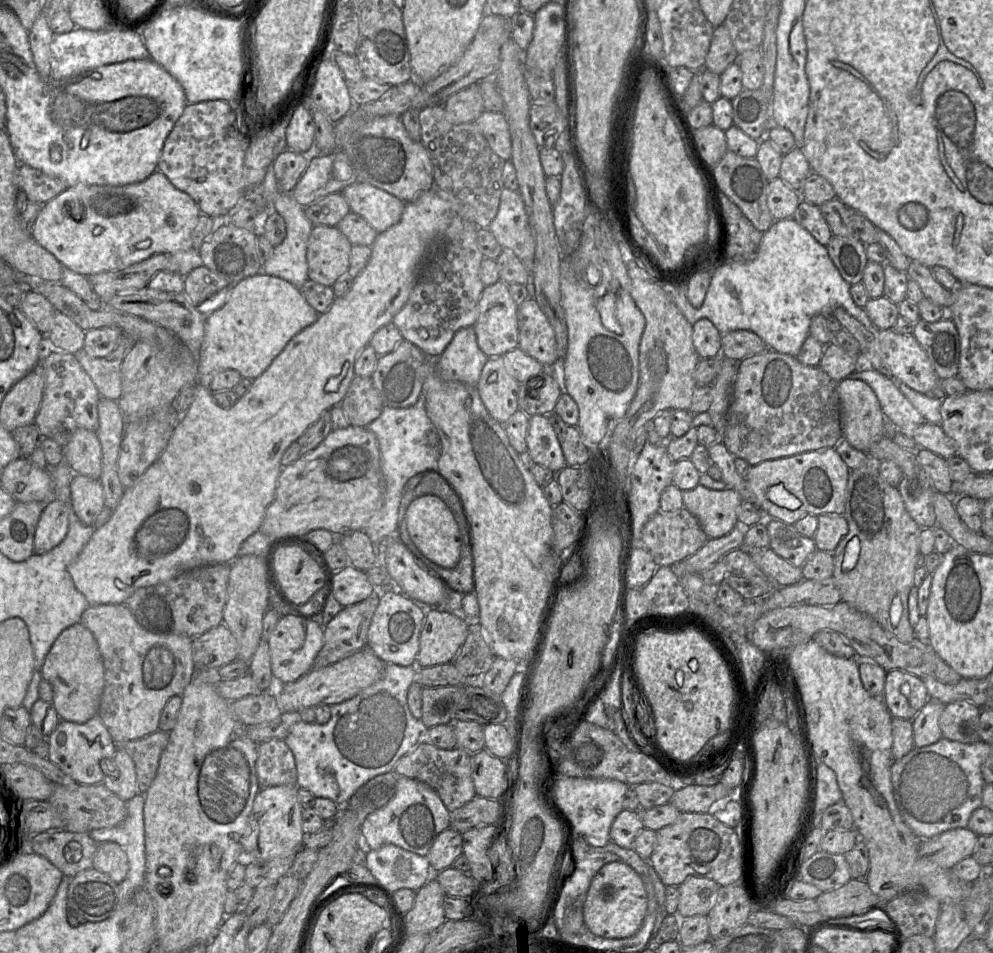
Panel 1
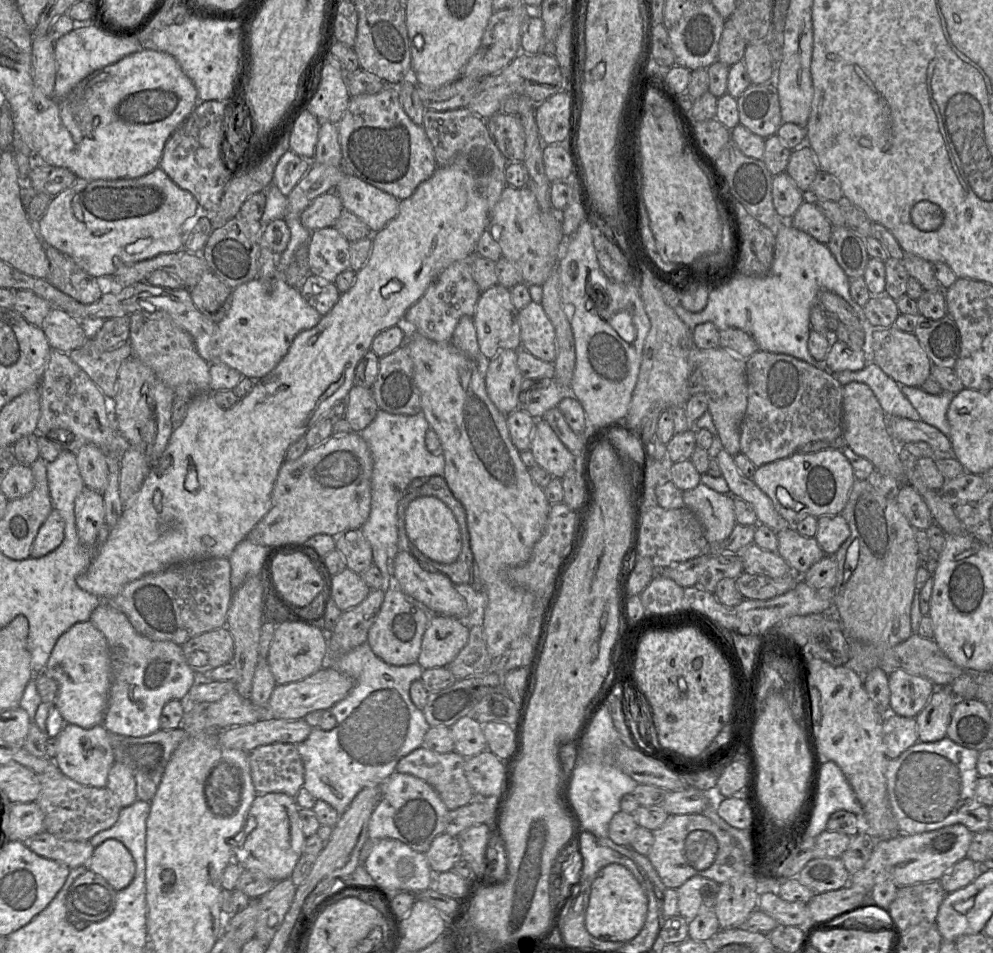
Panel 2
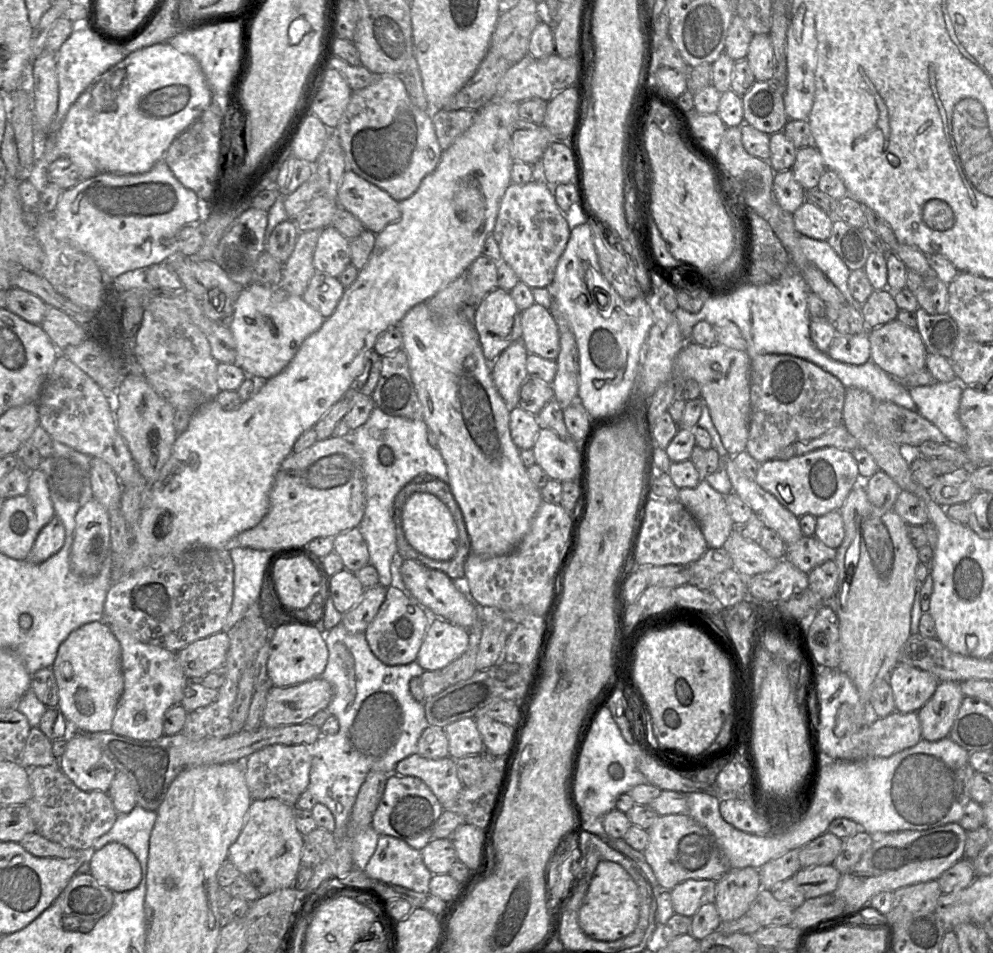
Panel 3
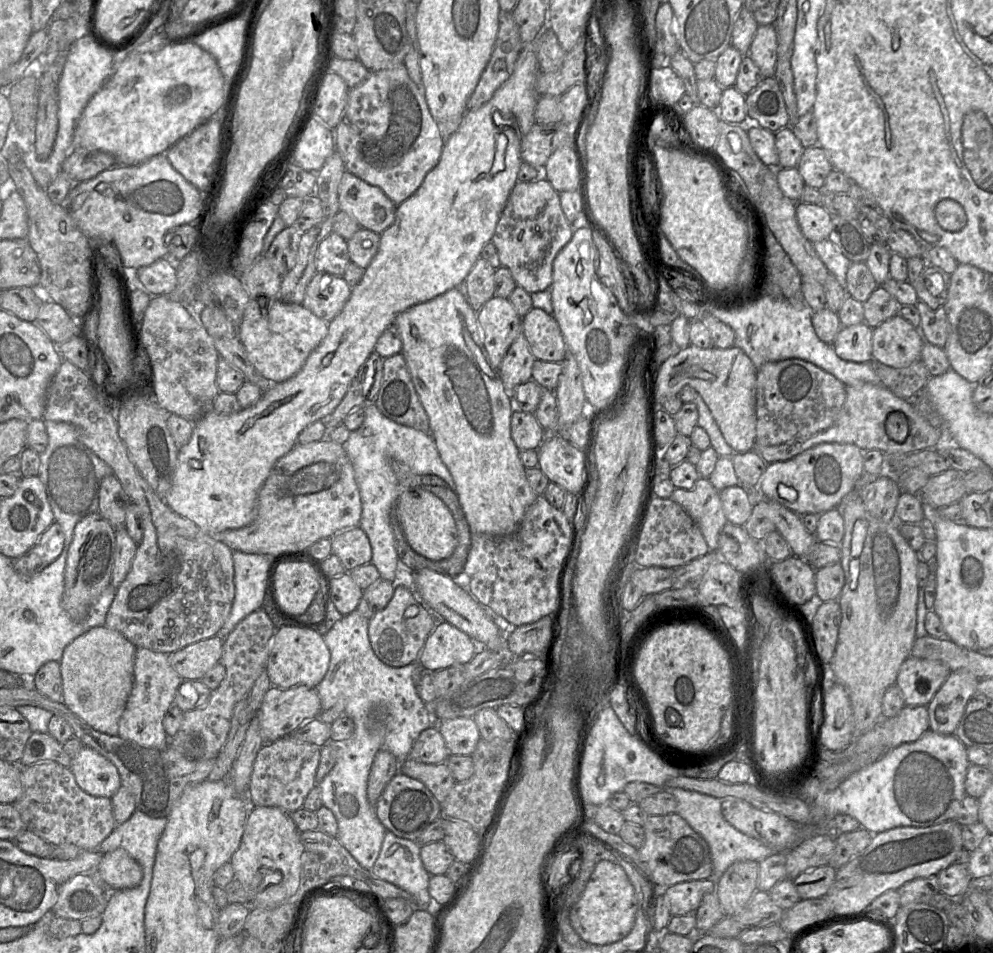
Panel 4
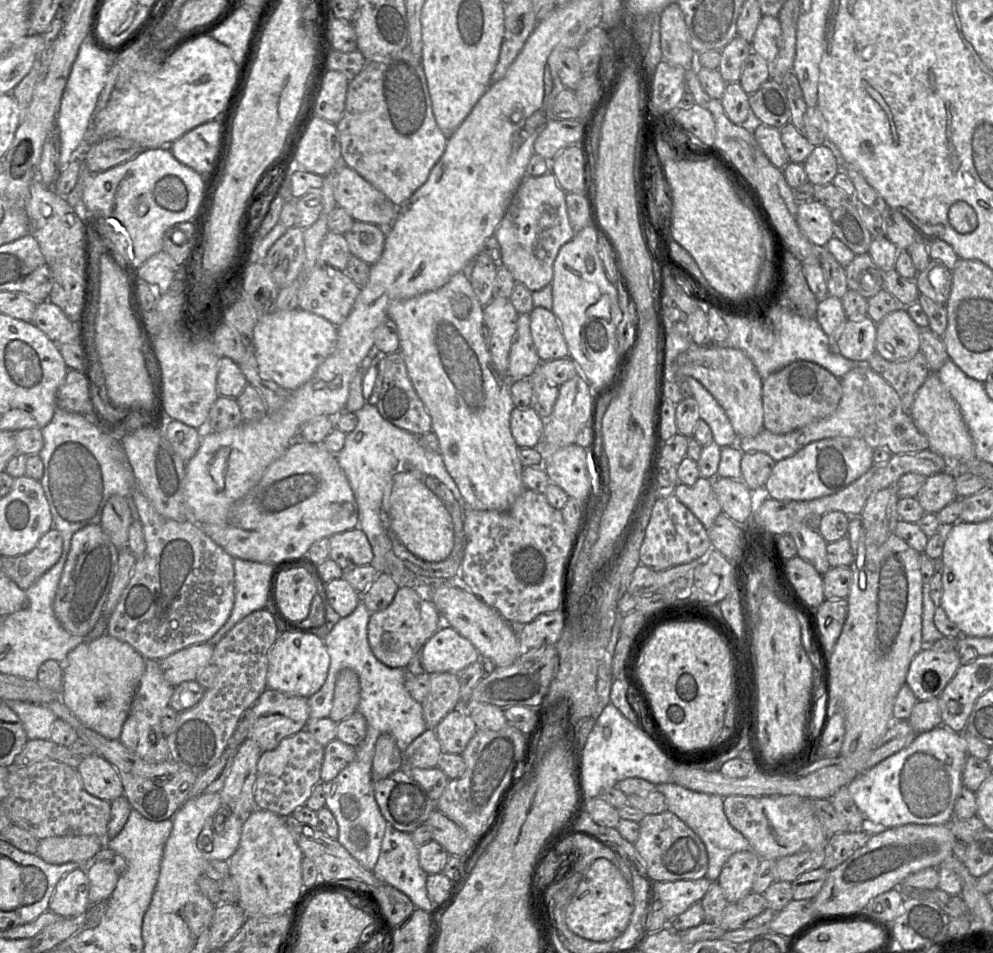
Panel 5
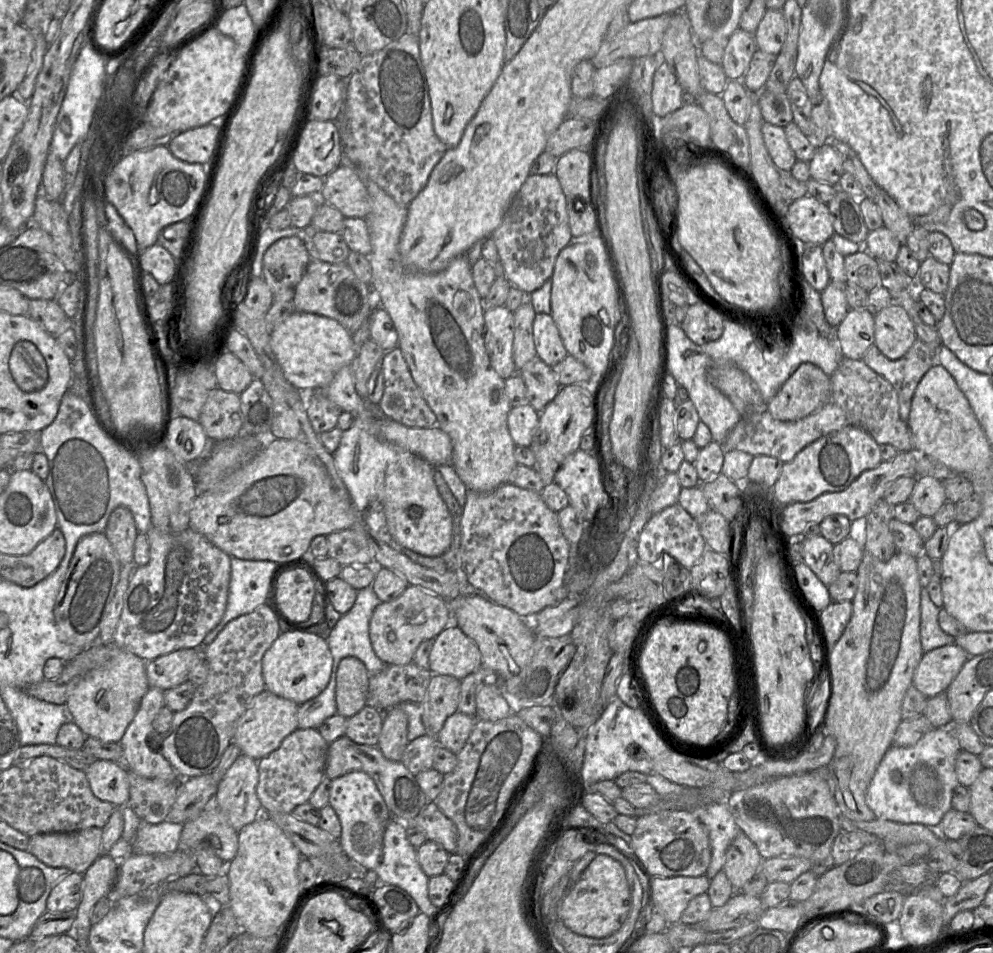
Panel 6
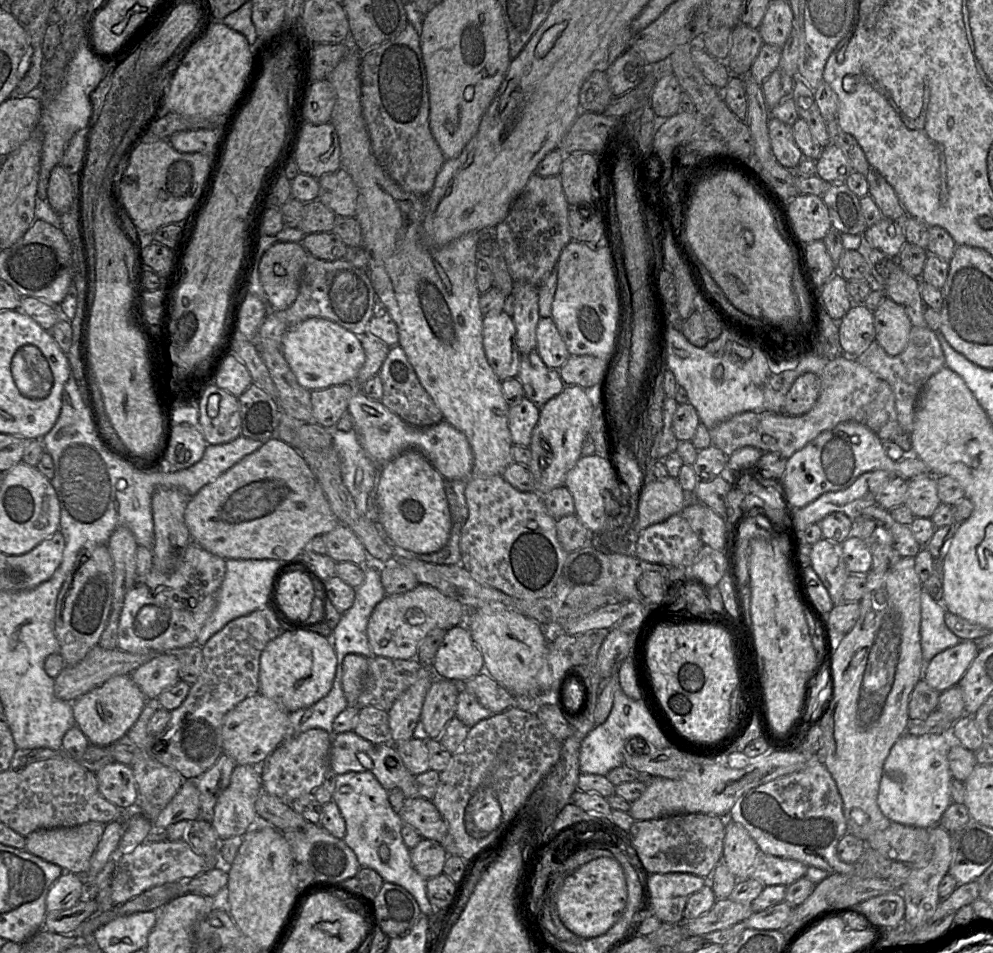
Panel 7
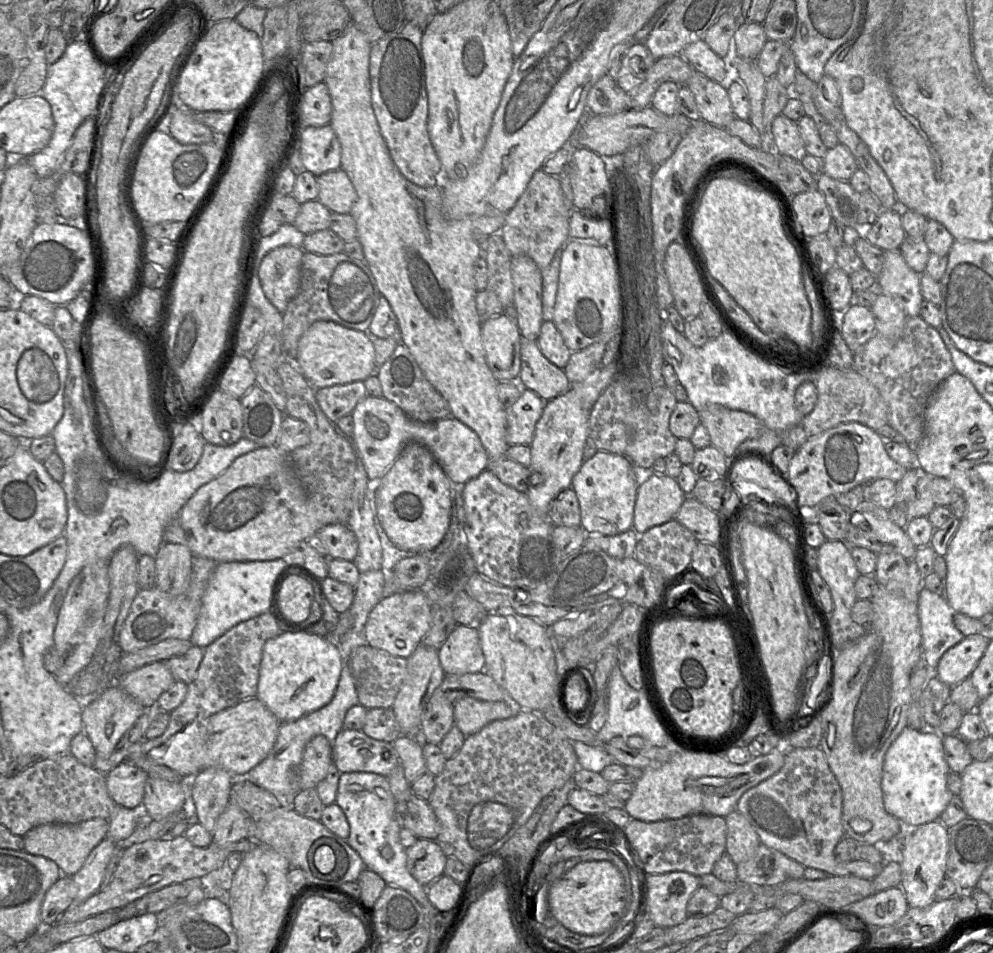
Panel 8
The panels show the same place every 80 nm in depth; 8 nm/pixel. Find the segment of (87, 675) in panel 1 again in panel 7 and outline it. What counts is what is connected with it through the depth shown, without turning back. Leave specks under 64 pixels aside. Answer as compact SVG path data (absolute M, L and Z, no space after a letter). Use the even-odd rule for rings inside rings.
M117 675L72 702L75 725L91 745L108 747L120 740L139 717L146 697L130 675Z

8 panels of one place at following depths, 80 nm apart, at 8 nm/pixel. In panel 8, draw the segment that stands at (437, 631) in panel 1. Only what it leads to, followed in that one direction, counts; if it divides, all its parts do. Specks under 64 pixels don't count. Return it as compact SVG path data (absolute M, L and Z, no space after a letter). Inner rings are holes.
M457 625L438 650L446 675L478 673L485 670L477 625Z

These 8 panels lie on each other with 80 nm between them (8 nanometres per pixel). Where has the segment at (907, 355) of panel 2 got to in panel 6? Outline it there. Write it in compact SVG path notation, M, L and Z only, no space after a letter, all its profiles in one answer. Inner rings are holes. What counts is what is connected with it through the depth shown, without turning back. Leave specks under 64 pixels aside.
M892 303L874 316L874 345L890 360L903 357L917 339L906 310Z

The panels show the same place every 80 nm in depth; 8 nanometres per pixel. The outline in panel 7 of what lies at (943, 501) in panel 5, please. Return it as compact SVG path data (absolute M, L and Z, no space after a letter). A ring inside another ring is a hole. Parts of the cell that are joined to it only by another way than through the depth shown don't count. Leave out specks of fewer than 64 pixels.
M919 476L909 480L904 505L915 518L930 518L940 503L935 476Z

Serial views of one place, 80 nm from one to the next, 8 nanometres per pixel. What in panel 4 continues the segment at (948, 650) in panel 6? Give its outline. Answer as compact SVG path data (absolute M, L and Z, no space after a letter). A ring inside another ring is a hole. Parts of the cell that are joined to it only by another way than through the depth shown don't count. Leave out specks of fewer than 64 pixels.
M909 656L900 666L894 685L900 689L905 706L927 706L950 673L940 661Z

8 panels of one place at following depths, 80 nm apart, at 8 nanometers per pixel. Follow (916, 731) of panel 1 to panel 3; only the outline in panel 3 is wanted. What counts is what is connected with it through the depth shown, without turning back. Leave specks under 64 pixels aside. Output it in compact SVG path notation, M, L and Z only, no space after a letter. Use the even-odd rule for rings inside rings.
M939 682L932 697L917 712L922 739L938 741L948 737L963 698L958 682Z

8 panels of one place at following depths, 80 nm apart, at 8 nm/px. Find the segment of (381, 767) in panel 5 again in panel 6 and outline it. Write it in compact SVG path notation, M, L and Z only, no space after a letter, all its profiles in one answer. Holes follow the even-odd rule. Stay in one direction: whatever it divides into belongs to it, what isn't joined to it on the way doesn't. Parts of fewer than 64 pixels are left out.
M397 705L384 713L384 721L377 746L385 758L401 761L407 740L408 718L403 709Z

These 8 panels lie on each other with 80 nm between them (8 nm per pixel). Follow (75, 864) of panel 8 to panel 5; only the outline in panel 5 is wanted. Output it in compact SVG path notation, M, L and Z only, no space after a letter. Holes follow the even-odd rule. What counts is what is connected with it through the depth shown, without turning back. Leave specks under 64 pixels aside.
M97 835L53 836L39 840L36 854L49 864L88 864L104 845Z

